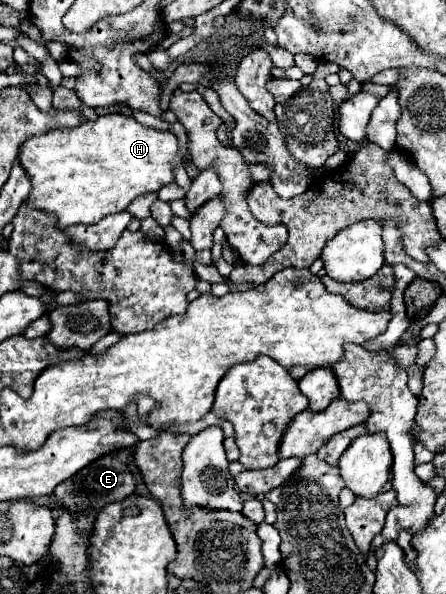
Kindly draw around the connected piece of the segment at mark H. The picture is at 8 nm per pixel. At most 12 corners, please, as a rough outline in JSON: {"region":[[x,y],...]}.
{"region":[[106,114],[20,146],[30,204],[96,224],[172,184],[170,130]]}

